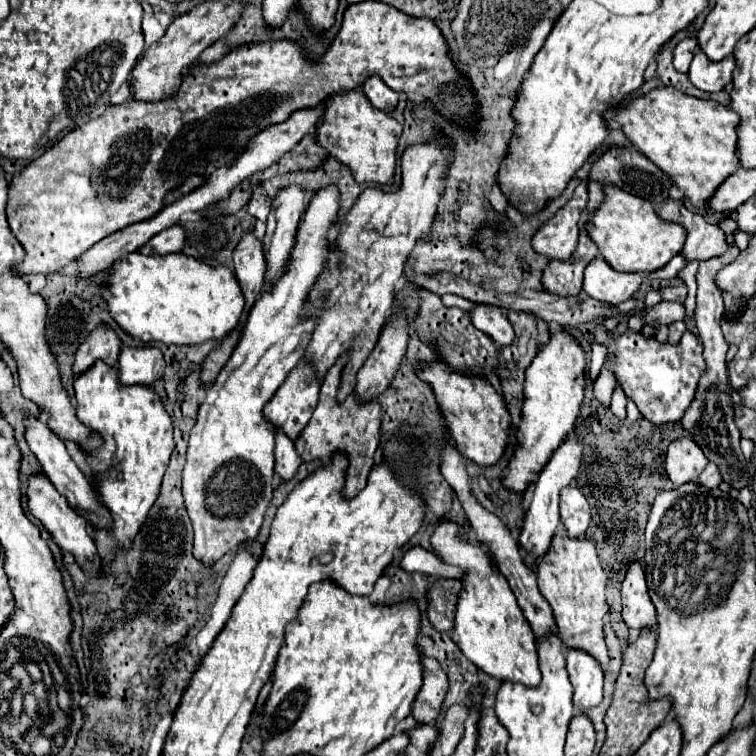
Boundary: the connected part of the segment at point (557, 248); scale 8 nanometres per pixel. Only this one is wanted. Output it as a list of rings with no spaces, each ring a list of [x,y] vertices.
[[[580,181],[572,199],[534,233],[532,249],[550,261],[568,259],[578,243],[578,221],[586,203],[588,203],[586,181]]]

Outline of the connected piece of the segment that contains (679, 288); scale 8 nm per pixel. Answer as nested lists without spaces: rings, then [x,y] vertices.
[[[682,283],[682,285],[676,285],[676,287],[662,287],[660,295],[662,295],[662,301],[684,303],[684,299],[686,299],[686,285]]]

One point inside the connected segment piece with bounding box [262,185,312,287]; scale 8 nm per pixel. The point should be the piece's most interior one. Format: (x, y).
(289, 205)

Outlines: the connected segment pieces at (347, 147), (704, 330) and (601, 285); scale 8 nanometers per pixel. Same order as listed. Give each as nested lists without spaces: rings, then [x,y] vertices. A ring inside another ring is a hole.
[[[376,75],[362,85],[362,91],[354,89],[346,95],[336,95],[328,99],[326,113],[316,129],[318,131],[316,141],[334,159],[338,159],[350,169],[356,183],[392,185],[396,169],[396,149],[398,149],[398,139],[402,135],[402,125],[388,113],[396,109],[398,93],[394,93],[388,85],[384,85],[384,81]]]
[[[732,245],[724,255],[708,259],[708,261],[700,261],[700,267],[698,267],[698,273],[696,273],[696,281],[698,281],[696,327],[698,327],[700,341],[704,345],[706,371],[704,371],[704,377],[700,379],[700,383],[698,383],[696,395],[694,395],[688,411],[680,419],[680,425],[698,443],[698,447],[704,451],[706,459],[716,463],[716,467],[720,469],[722,481],[728,483],[732,489],[740,491],[740,489],[750,485],[750,477],[748,477],[748,461],[744,459],[744,455],[740,451],[740,431],[734,423],[734,403],[730,399],[728,369],[726,369],[728,343],[724,341],[724,335],[722,335],[722,329],[720,329],[720,319],[724,315],[724,301],[722,301],[722,293],[716,289],[716,283],[714,283],[716,273],[724,265],[728,265],[728,261],[732,261],[738,253],[740,251],[736,249],[736,245]]]
[[[596,255],[584,271],[584,291],[592,299],[606,303],[628,301],[640,283],[640,273],[618,273],[600,255]]]

